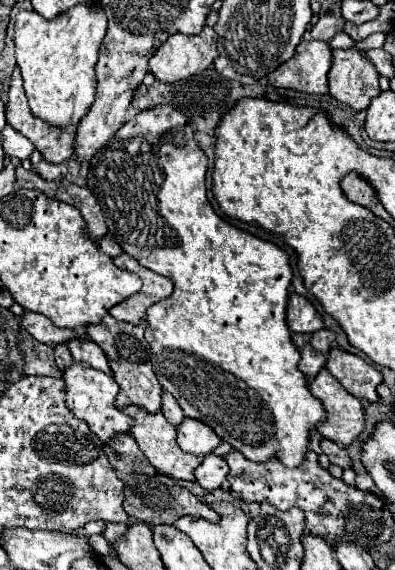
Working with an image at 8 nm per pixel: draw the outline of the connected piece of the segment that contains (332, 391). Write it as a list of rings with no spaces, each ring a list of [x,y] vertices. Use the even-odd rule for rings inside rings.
[[[321,369],[309,383],[313,397],[323,403],[327,411],[325,421],[317,425],[317,431],[335,443],[351,445],[351,441],[363,431],[363,407],[357,397],[351,397],[327,369]]]

